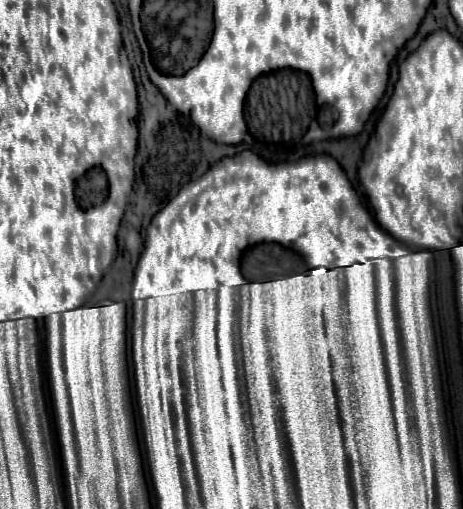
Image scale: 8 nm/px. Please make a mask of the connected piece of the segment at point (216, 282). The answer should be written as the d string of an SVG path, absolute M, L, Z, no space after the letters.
M250 150L234 156L234 158L222 158L218 164L214 164L202 178L198 178L196 182L184 186L150 222L148 226L148 232L146 232L146 244L144 244L144 252L138 260L138 266L136 266L136 272L134 272L134 290L132 290L132 298L138 300L138 298L148 298L152 294L182 294L182 292L196 292L196 290L214 290L220 286L220 278L222 274L226 272L228 268L228 260L236 260L236 254L238 258L242 256L242 252L246 250L246 246L252 246L252 244L260 244L260 242L276 242L276 244L282 244L286 248L292 248L294 252L298 252L304 262L310 266L310 268L316 268L316 266L324 266L324 268L336 268L336 266L348 266L344 270L330 270L330 284L322 284L322 290L324 292L330 292L330 302L336 302L336 314L338 314L338 320L340 318L346 318L344 314L348 312L348 318L350 316L358 316L360 312L374 312L374 300L376 300L376 292L374 292L374 272L372 272L372 266L370 264L356 264L356 262L364 262L364 260L370 260L370 258L400 258L404 254L410 252L410 248L406 248L404 244L396 242L388 232L384 232L372 218L370 210L367 205L362 202L361 198L352 190L344 170L338 166L338 162L332 158L332 156L308 156L304 160L298 160L294 164L266 164L262 162L262 158L258 158L256 154L252 154Z

